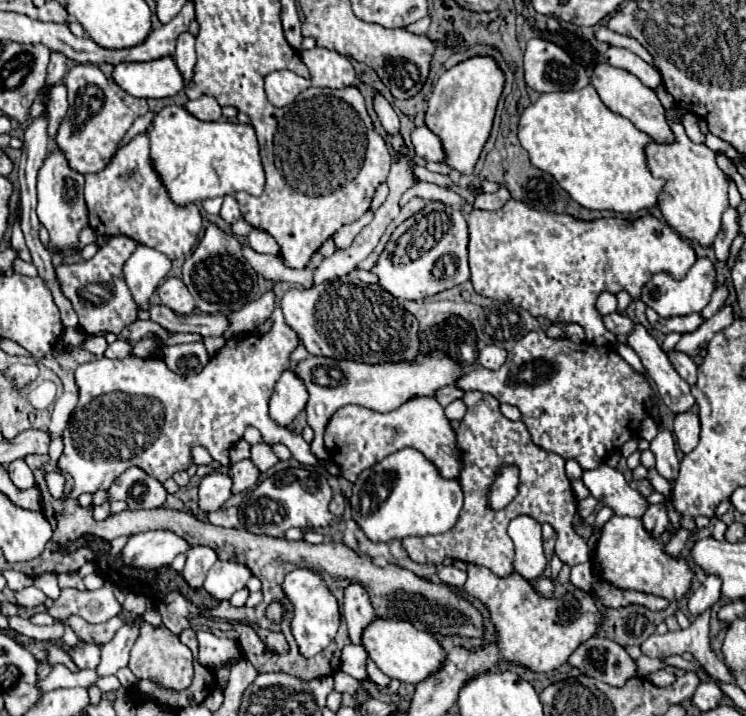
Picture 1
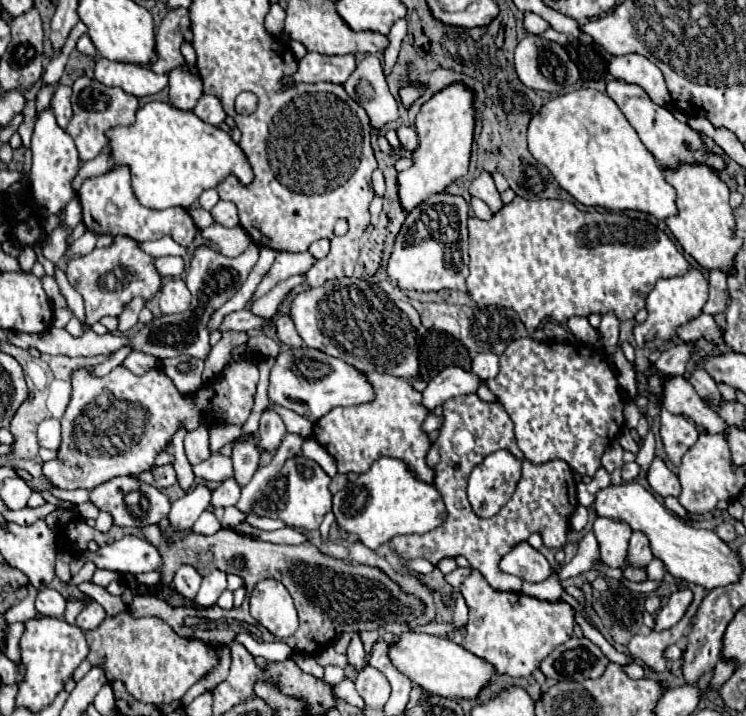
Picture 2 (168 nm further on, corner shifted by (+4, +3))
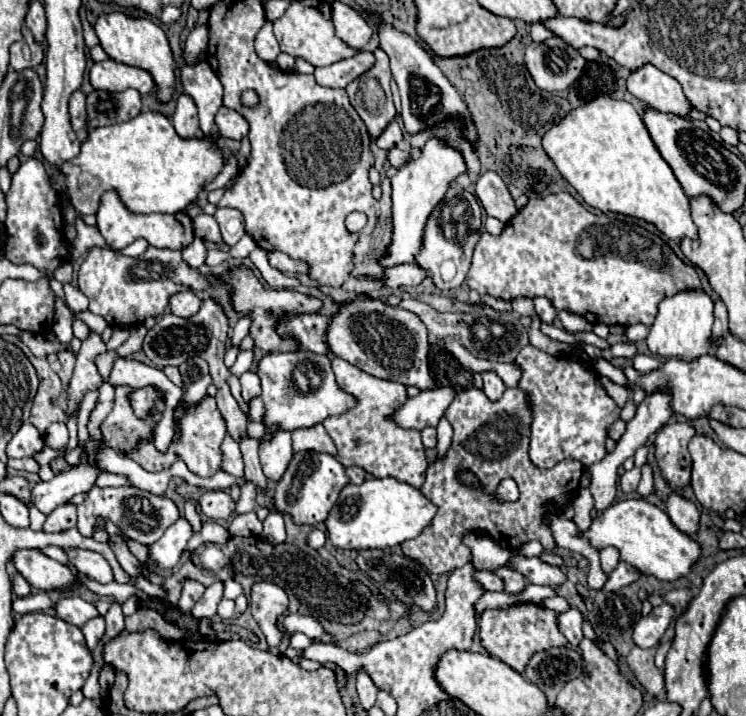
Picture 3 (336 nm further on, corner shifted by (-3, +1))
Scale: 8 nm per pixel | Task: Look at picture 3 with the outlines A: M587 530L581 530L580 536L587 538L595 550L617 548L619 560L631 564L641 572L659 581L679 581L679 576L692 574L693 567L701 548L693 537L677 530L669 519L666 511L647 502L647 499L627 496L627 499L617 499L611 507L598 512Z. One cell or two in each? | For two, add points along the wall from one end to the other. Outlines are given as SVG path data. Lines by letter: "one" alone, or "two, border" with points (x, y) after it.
A: one

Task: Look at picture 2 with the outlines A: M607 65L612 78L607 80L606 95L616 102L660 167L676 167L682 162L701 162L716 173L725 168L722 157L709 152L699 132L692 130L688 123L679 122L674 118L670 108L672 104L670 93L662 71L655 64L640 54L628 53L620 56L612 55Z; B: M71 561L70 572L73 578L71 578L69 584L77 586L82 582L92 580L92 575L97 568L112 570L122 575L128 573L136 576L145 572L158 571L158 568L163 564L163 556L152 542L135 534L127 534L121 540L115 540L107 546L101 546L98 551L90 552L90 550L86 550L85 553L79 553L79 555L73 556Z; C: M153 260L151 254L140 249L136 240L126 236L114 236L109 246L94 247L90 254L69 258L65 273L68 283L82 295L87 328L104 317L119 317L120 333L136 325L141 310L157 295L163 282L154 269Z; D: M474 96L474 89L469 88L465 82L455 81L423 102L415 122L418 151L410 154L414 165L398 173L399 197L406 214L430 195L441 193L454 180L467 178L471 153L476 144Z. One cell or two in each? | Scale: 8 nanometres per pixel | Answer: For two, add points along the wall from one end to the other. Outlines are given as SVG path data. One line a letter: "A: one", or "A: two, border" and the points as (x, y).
A: two, border (612, 78), (636, 83), (656, 104), (669, 106)
B: two, border (97, 567), (90, 560), (87, 560), (73, 575)
C: two, border (147, 300), (141, 296), (134, 297), (123, 308), (119, 316)
D: one

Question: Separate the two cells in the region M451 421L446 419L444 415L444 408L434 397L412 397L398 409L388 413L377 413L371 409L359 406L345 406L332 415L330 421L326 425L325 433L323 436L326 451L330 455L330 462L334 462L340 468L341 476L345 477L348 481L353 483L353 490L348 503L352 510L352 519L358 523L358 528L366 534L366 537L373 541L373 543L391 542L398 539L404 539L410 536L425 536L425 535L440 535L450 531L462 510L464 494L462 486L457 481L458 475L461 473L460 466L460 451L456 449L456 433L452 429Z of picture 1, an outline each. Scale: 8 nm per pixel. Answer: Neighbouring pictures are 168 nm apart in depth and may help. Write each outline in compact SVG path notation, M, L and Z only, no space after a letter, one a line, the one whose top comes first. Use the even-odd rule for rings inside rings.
M412 397L398 409L377 413L359 406L345 406L332 415L323 436L330 462L340 468L341 476L353 484L362 471L405 448L417 449L438 469L445 479L457 479L461 473L460 451L456 449L456 433L446 419L444 408L434 397Z
M405 448L358 476L348 500L352 519L373 543L450 531L462 510L464 494L457 479L445 479L420 451Z

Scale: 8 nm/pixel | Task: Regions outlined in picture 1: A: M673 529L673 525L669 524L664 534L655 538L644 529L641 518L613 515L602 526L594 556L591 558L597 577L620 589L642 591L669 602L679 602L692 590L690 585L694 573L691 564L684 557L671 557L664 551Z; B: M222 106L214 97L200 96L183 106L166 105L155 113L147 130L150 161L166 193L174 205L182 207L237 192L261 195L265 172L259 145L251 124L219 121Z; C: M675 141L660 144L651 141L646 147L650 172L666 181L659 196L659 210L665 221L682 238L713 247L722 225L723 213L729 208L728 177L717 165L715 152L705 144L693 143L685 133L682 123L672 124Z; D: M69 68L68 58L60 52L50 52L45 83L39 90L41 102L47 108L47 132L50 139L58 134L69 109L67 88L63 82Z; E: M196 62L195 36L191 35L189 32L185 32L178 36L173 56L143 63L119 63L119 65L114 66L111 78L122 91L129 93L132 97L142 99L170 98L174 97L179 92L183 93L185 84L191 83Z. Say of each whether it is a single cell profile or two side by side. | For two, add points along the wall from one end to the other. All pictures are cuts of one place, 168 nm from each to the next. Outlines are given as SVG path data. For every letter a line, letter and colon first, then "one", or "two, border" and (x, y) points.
A: one
B: two, border (183, 105), (201, 120), (218, 121)
C: one
D: two, border (62, 82), (57, 82), (48, 91), (47, 107)
E: two, border (173, 56), (177, 70), (185, 83)

